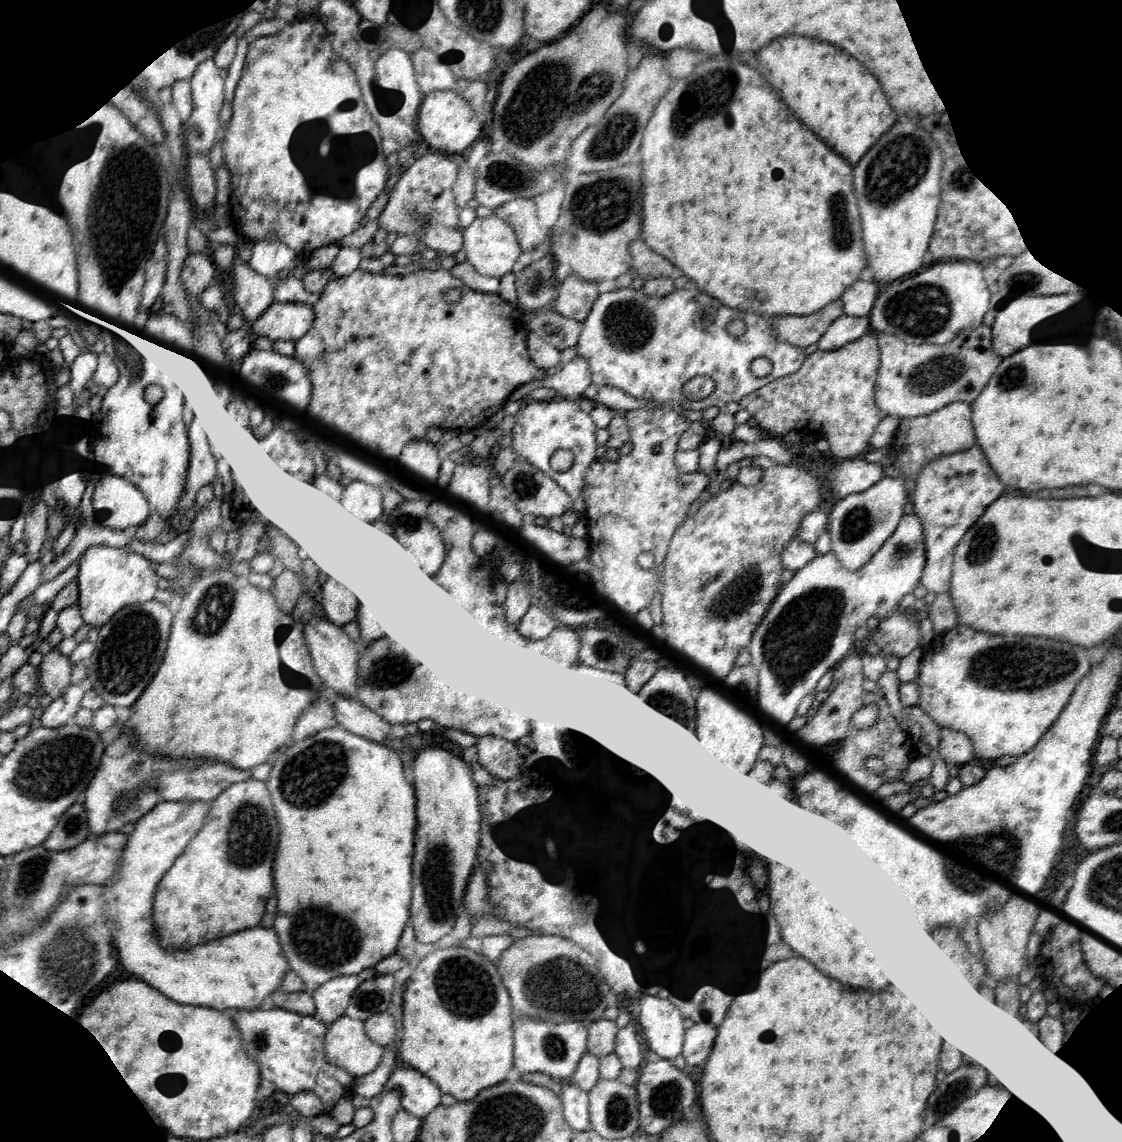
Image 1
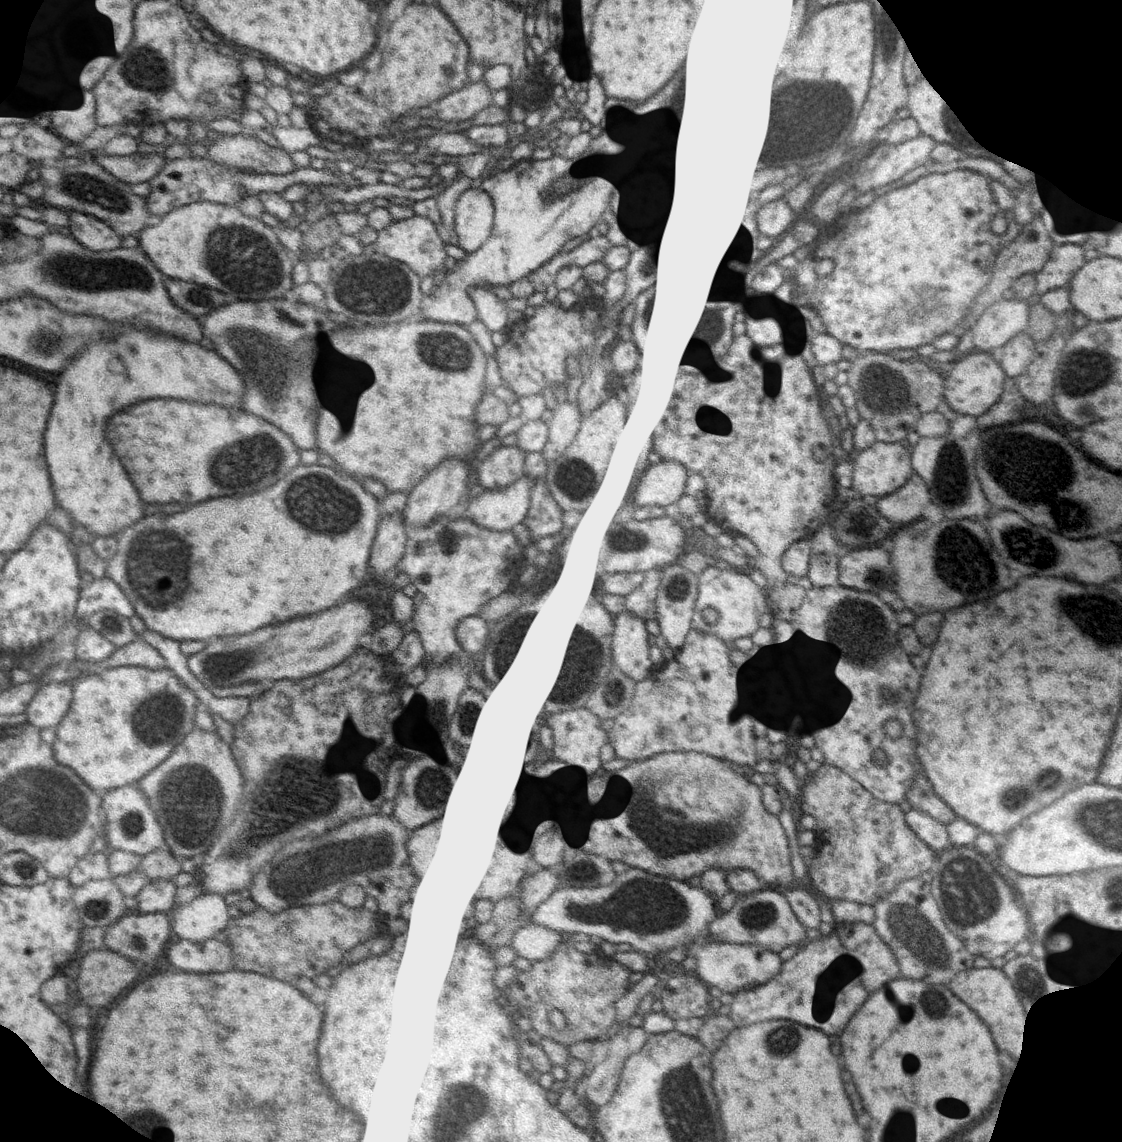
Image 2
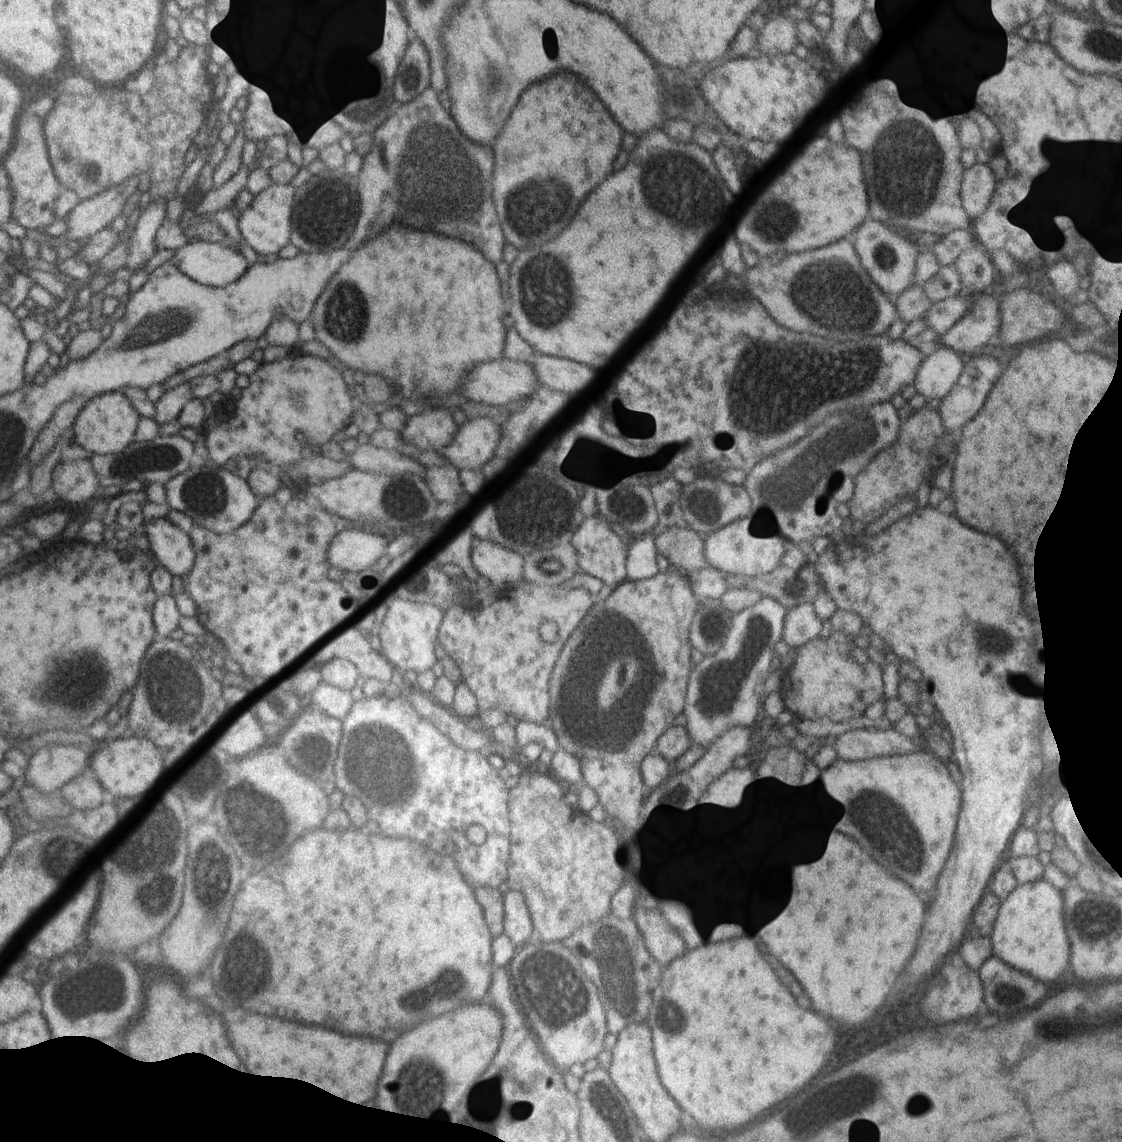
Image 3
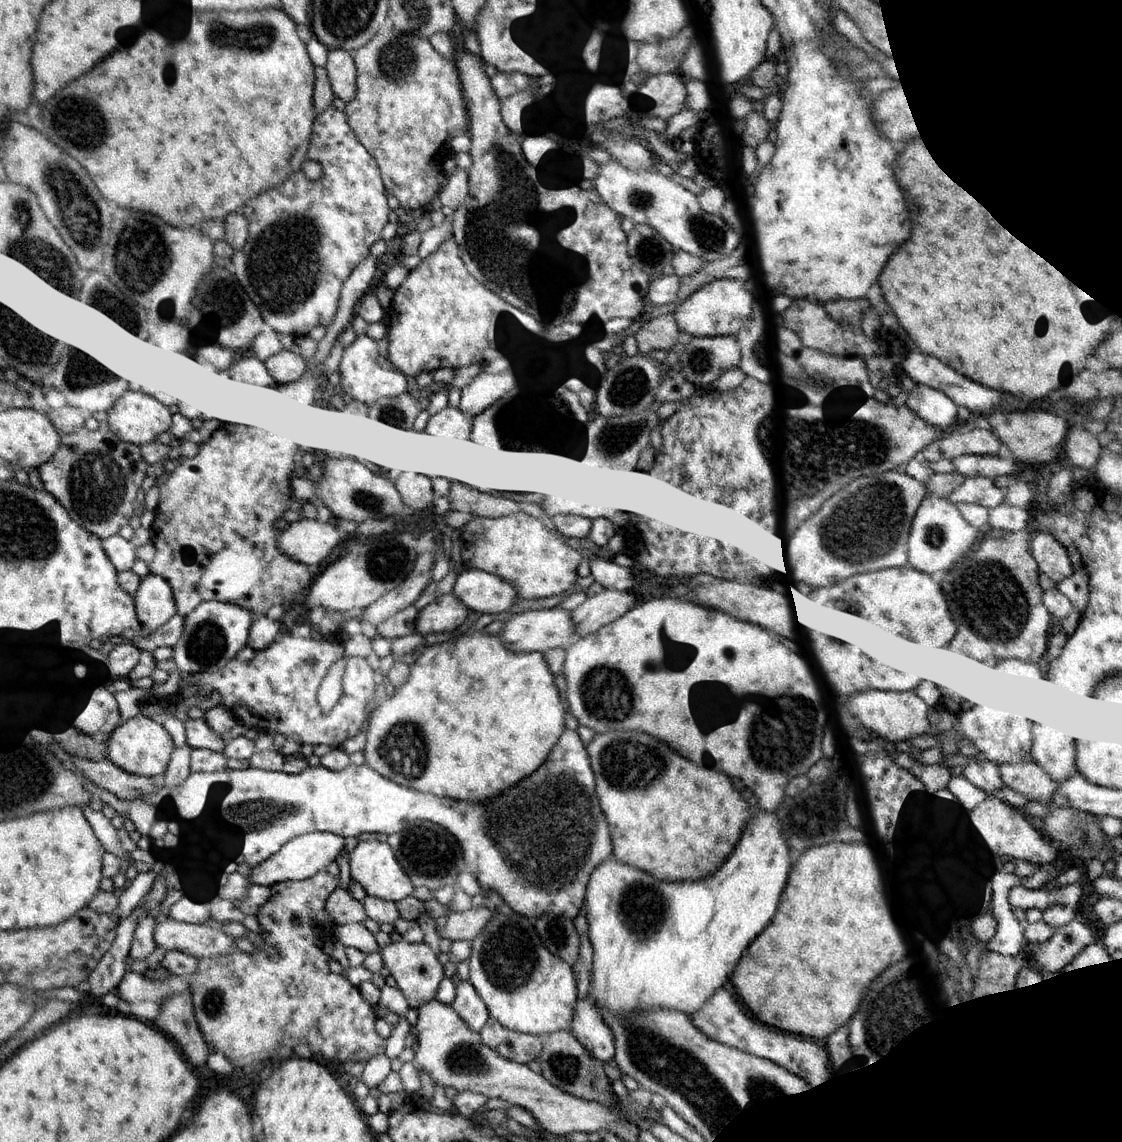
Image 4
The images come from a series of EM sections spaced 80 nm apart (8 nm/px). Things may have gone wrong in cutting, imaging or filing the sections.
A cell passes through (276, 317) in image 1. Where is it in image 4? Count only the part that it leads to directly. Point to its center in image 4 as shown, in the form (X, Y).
(153, 603)

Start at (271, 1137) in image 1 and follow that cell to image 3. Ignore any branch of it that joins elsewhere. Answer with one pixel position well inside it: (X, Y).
(779, 37)

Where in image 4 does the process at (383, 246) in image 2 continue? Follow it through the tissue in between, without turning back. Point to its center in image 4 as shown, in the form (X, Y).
(371, 863)

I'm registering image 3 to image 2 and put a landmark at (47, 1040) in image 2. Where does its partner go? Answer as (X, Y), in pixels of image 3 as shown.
(1117, 297)

